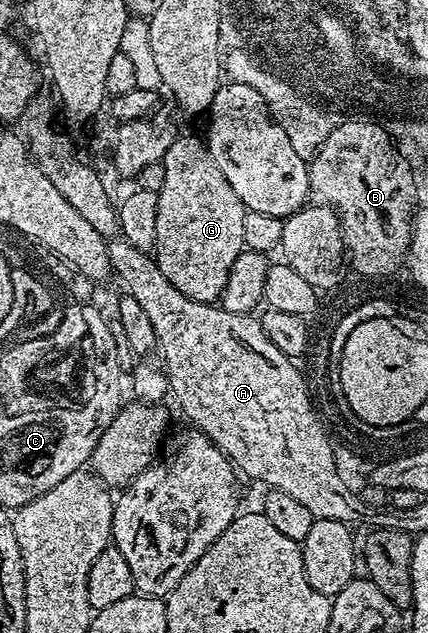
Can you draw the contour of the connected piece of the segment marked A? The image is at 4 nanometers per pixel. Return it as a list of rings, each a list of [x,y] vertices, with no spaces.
[[[123,238],[108,240],[108,257],[115,279],[124,283],[123,291],[142,305],[143,312],[154,326],[158,356],[161,356],[159,359],[168,376],[171,395],[176,395],[185,418],[192,423],[189,425],[213,440],[218,450],[222,450],[243,475],[245,472],[250,479],[261,480],[265,489],[290,494],[290,498],[302,502],[302,506],[310,510],[313,520],[333,520],[356,526],[359,520],[366,519],[370,508],[337,473],[328,444],[308,409],[307,396],[304,396],[303,384],[299,380],[301,369],[292,365],[295,364],[293,357],[282,354],[282,350],[266,338],[266,330],[262,330],[259,319],[252,314],[234,314],[223,306],[186,298],[186,294],[162,274],[149,253],[134,250],[134,246]]]

